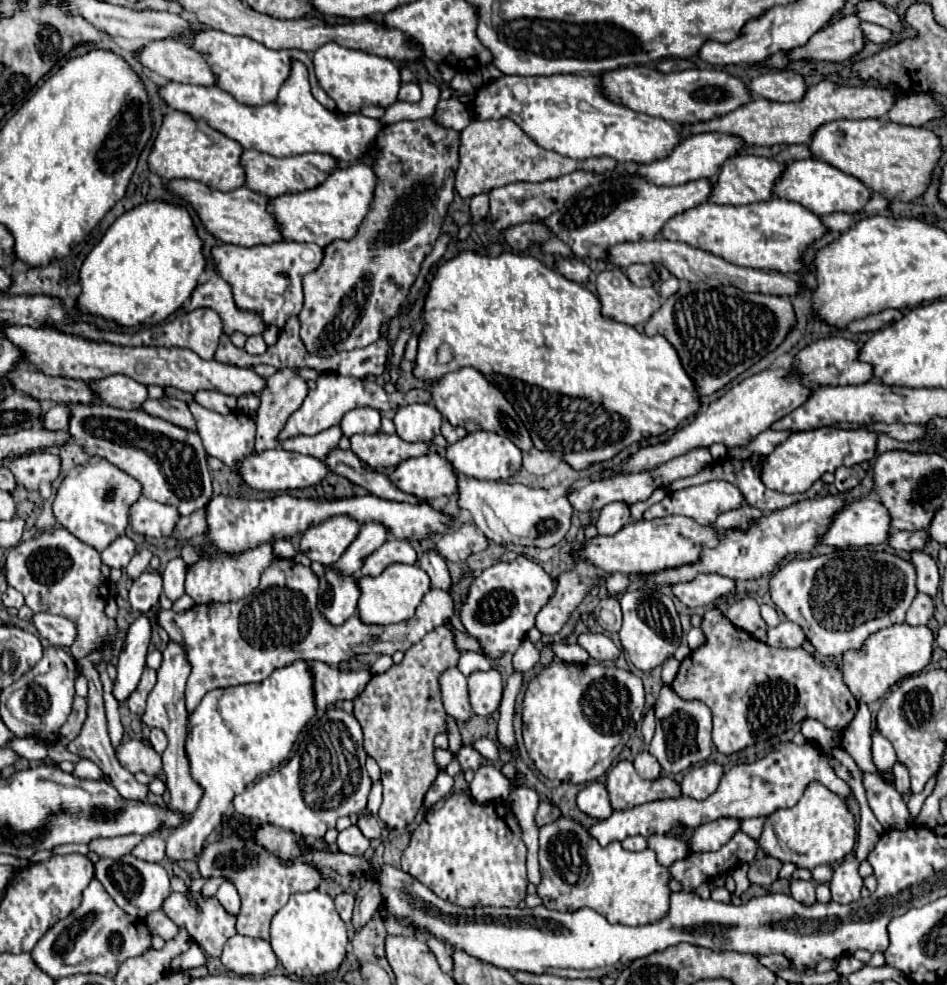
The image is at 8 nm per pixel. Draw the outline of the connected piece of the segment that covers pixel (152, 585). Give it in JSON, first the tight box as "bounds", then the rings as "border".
{"bounds":[130,572,162,612],"border":[[[144,572],[134,580],[130,588],[130,604],[136,612],[148,612],[158,604],[158,596],[162,594],[162,576],[158,572]]]}

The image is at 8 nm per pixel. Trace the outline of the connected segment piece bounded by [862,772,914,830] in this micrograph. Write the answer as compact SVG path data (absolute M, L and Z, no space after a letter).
M866 772L862 774L862 784L868 796L870 810L874 812L884 830L900 830L910 828L914 824L914 818L910 816L906 802L892 784L886 784L886 780L880 780L880 776Z

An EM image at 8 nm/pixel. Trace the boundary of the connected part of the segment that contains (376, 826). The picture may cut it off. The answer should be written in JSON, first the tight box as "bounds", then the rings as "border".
{"bounds":[356,814,382,840],"border":[[[362,814],[362,816],[358,818],[356,826],[360,828],[360,832],[362,832],[368,840],[376,840],[376,838],[380,838],[380,834],[382,834],[382,824],[380,824],[380,820],[378,820],[374,814]]]}

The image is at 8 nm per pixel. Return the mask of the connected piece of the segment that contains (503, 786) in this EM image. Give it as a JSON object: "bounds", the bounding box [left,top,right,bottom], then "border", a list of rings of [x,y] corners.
{"bounds":[470,764,512,804],"border":[[[484,764],[476,770],[474,780],[470,782],[470,794],[484,804],[506,802],[512,792],[512,782],[502,774],[500,768],[492,764]]]}

